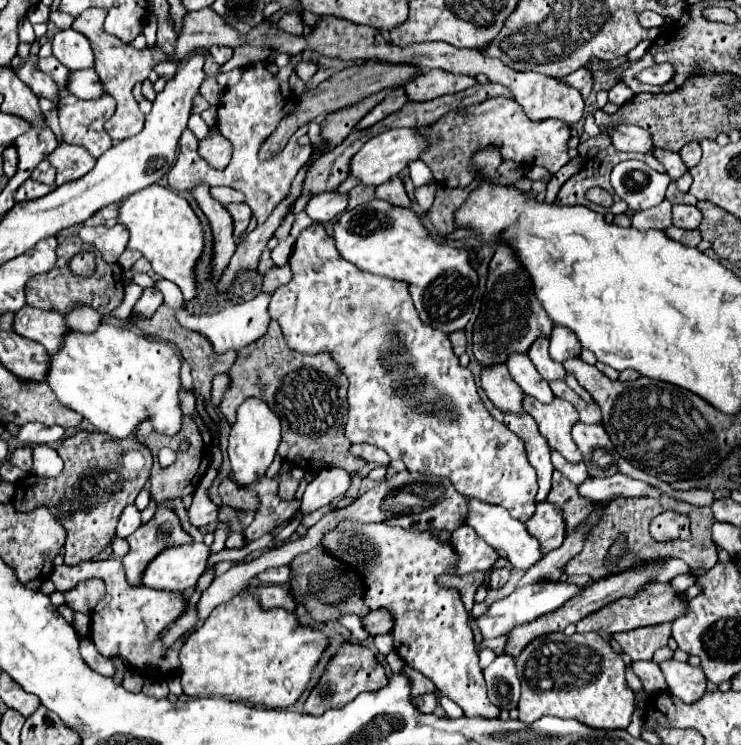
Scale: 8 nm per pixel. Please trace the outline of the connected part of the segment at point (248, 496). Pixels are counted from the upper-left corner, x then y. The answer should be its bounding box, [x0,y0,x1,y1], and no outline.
[218,479,260,511]

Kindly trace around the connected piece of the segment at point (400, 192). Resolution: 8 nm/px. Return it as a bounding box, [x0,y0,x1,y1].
[376,177,412,207]

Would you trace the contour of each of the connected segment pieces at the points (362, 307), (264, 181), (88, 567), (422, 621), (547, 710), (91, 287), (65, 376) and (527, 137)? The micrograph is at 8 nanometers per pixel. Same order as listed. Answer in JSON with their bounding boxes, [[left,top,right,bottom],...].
[[268,223,538,521],[168,59,312,223],[50,559,188,677],[322,521,498,717],[516,633,634,729],[26,237,124,315],[46,323,182,439],[420,99,570,187]]

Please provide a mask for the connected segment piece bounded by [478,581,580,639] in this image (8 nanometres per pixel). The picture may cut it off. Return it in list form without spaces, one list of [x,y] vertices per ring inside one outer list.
[[[536,581],[536,583],[522,585],[510,597],[492,603],[488,613],[478,619],[478,627],[484,635],[484,639],[494,639],[494,637],[500,637],[500,635],[508,635],[508,631],[512,631],[512,627],[516,627],[520,623],[528,623],[532,619],[538,619],[540,615],[546,615],[546,613],[554,611],[556,607],[560,607],[562,603],[572,599],[572,595],[576,595],[576,591],[580,591],[580,587],[570,585],[566,581],[556,581],[556,583],[538,583]]]

